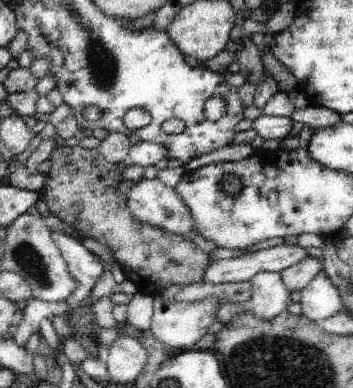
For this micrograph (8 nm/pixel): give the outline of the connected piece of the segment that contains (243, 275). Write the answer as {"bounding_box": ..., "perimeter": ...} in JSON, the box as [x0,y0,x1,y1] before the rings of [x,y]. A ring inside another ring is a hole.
{"bounding_box":[201,242,308,285],"perimeter":[[[283,242],[282,245],[267,247],[251,254],[215,260],[207,267],[201,283],[219,285],[219,283],[247,282],[259,272],[281,272],[308,255],[306,249],[301,248],[299,244],[288,245]]]}

